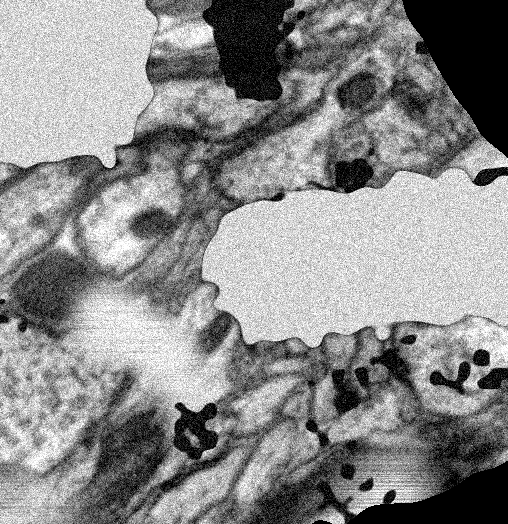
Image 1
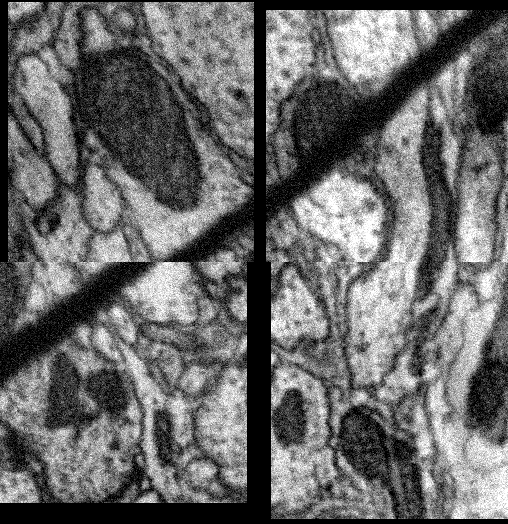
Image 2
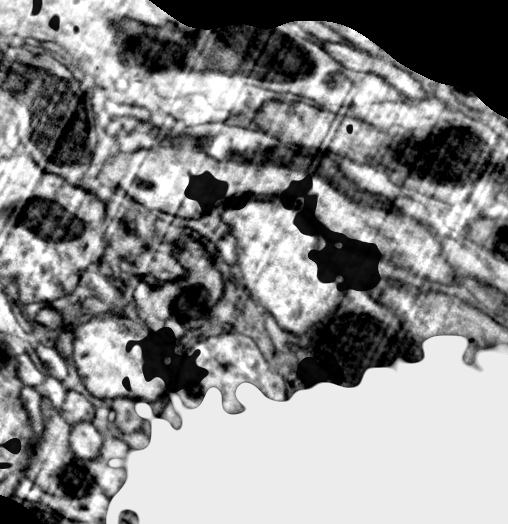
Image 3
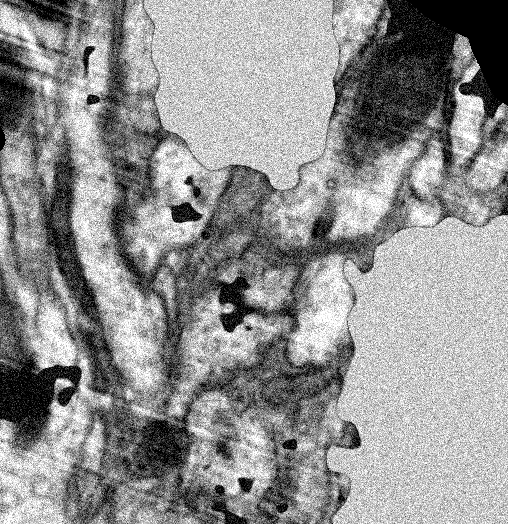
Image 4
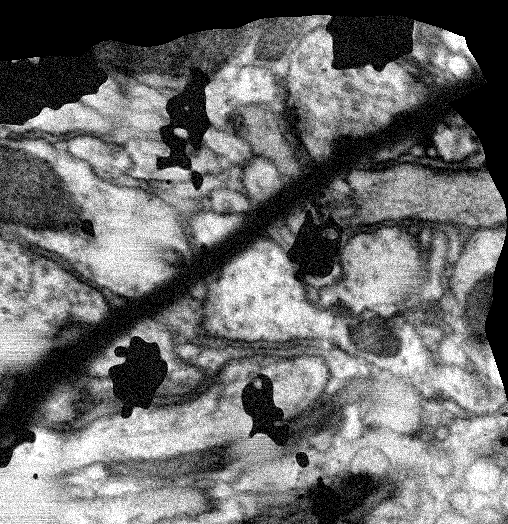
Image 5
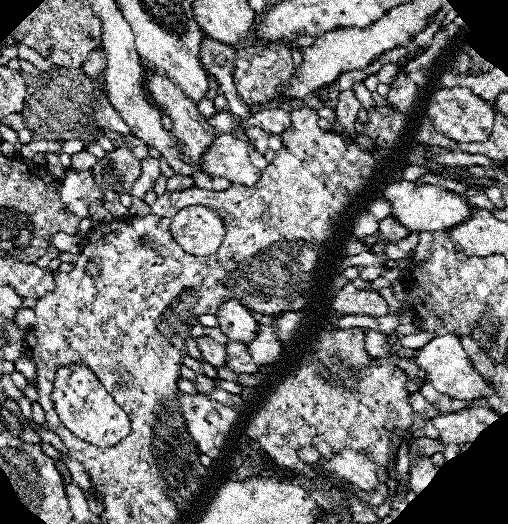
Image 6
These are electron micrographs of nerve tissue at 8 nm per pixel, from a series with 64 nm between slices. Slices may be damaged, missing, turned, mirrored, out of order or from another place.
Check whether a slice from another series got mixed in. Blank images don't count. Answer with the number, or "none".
6

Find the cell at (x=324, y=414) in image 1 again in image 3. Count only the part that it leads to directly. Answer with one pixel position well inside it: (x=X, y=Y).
(x=86, y=442)

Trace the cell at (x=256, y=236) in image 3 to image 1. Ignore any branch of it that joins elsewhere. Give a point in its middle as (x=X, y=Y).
(x=120, y=224)

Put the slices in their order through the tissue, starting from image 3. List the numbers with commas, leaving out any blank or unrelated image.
3, 2, 4, 5, 1

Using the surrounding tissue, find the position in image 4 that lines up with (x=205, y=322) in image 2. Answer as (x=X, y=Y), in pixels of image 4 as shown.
(x=279, y=362)

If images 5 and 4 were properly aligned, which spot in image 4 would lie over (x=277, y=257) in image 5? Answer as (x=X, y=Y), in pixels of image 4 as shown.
(x=250, y=360)

